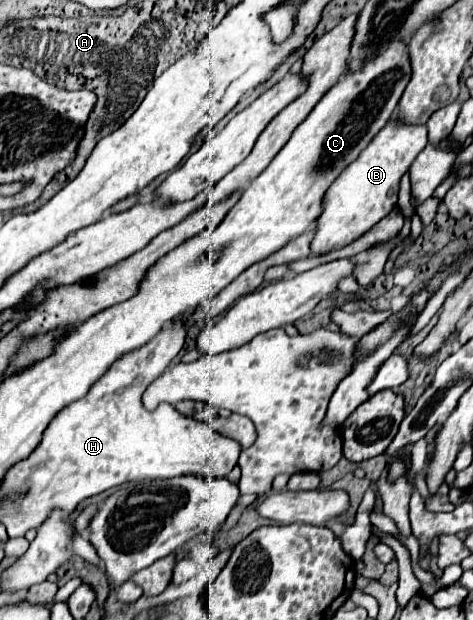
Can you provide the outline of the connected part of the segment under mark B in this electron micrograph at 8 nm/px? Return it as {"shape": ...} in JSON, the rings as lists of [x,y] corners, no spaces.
{"shape":[[[391,119],[379,135],[367,145],[367,151],[359,155],[345,171],[335,179],[323,197],[323,213],[315,221],[315,235],[311,241],[309,257],[323,257],[353,243],[359,235],[369,231],[381,221],[395,205],[399,193],[399,181],[415,161],[415,157],[427,145],[427,127],[407,127]]]}

